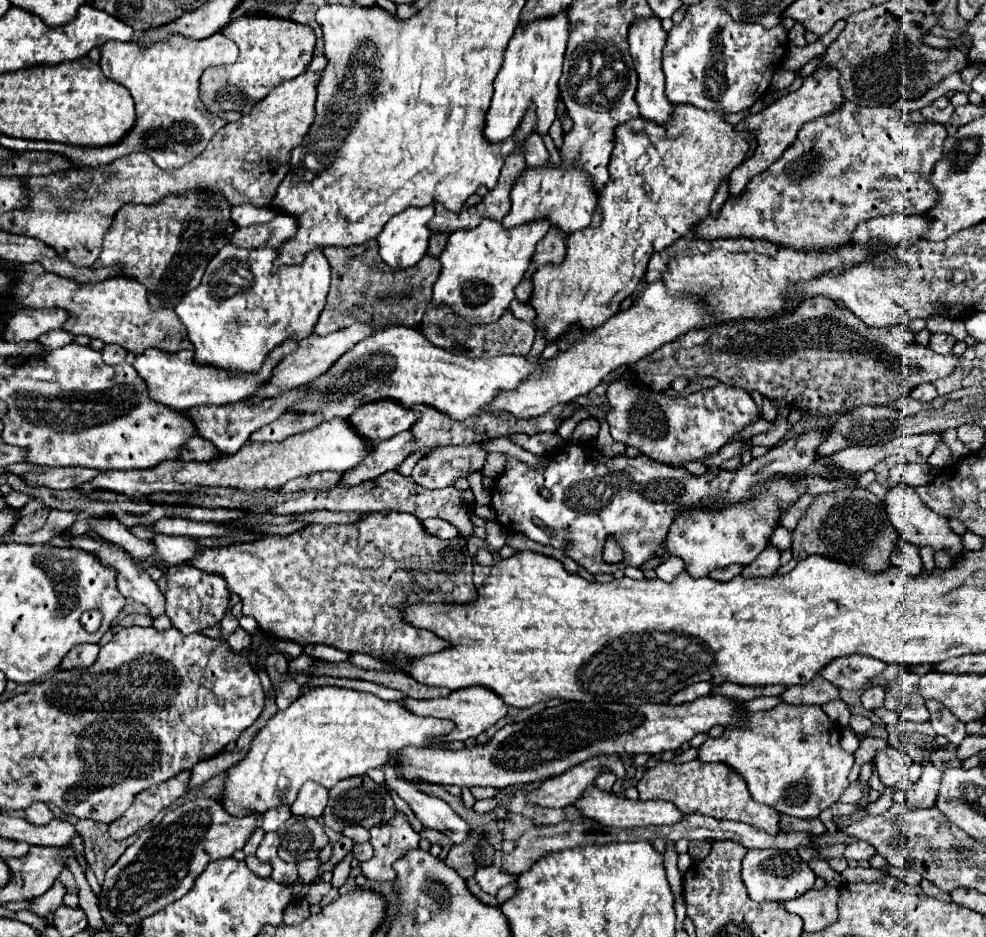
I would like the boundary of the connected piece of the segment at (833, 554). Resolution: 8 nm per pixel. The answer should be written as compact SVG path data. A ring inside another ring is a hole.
M846 487L816 495L798 527L792 531L794 559L806 559L808 555L818 553L844 563L860 563L872 573L884 571L890 565L894 547L894 527L884 503L868 489L860 487Z

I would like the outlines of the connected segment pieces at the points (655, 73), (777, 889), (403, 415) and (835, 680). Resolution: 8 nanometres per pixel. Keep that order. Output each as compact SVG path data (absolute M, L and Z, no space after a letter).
M656 15L652 17L640 17L636 19L628 29L628 43L630 43L630 55L634 61L634 69L638 73L638 91L636 91L636 103L640 107L640 115L654 121L654 123L666 123L670 119L670 101L664 95L664 73L662 73L662 47L666 43L666 31Z
M750 849L742 859L742 879L748 889L748 895L754 901L788 901L814 885L814 871L798 851L776 851L776 849Z
M394 399L372 401L350 415L352 423L356 423L356 431L364 431L364 435L368 435L368 439L376 439L376 443L410 429L418 417L420 411L404 407L398 401L394 403Z
M850 655L830 661L826 667L822 667L820 675L838 689L860 689L884 669L886 665L880 659L872 659L866 655Z

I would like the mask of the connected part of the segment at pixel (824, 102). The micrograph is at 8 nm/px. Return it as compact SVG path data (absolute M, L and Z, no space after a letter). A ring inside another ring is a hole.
M820 67L812 75L808 75L804 79L804 83L802 83L802 87L798 91L776 99L770 107L762 109L760 113L748 115L746 119L742 119L736 125L736 129L740 129L740 131L756 129L758 131L758 137L756 137L758 147L756 147L754 155L748 161L744 161L740 167L736 167L730 173L730 195L738 195L752 177L766 171L784 153L784 149L792 145L792 141L796 139L796 133L800 131L800 127L804 123L808 123L808 121L812 121L812 119L816 119L820 115L828 115L828 113L832 113L834 109L838 109L844 103L838 77L840 77L840 73L834 67Z

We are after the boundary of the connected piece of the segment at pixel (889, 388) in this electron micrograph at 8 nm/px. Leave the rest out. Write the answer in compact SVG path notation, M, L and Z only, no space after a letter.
M818 297L818 299L806 299L804 303L800 303L796 309L788 311L786 315L780 315L778 319L764 319L764 321L738 321L738 323L720 323L720 325L712 325L712 327L706 327L706 331L690 331L688 335L682 335L680 339L672 341L672 343L666 343L664 347L656 349L652 355L648 355L648 359L640 359L640 363L634 363L632 365L632 371L638 375L638 379L642 383L648 383L648 387L656 387L656 389L668 389L670 383L676 379L676 377L688 377L688 379L696 379L696 377L716 377L718 381L722 381L724 385L730 385L730 387L740 387L744 391L754 391L758 389L764 397L770 397L772 403L788 403L792 407L798 407L798 409L804 409L808 415L830 415L830 413L836 413L836 411L852 411L854 407L858 405L890 405L894 403L896 399L904 399L908 397L908 391L920 383L930 383L930 381L936 381L940 377L946 377L950 375L960 363L960 355L938 355L934 353L930 347L922 347L914 341L914 333L908 331L906 327L900 327L900 325L892 325L892 327L870 327L866 323L862 323L852 311L848 309L840 309L836 307L830 299L824 299L824 297Z

